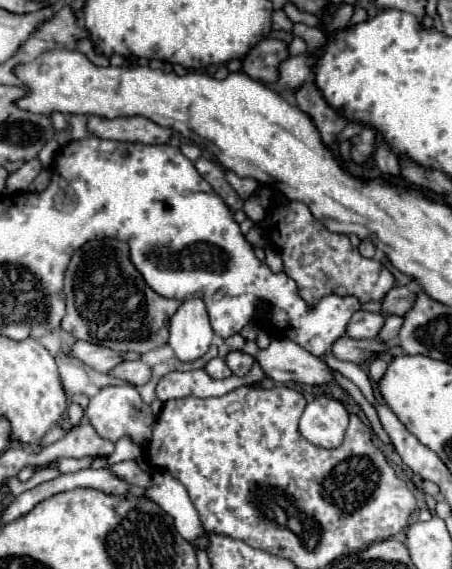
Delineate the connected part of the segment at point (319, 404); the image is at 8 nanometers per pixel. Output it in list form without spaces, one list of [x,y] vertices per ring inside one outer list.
[[[314,398],[302,418],[300,418],[300,434],[322,448],[336,448],[342,444],[344,430],[348,426],[348,412],[340,400],[334,398]]]

